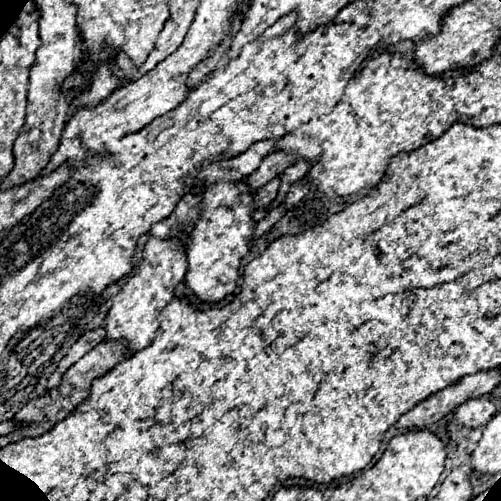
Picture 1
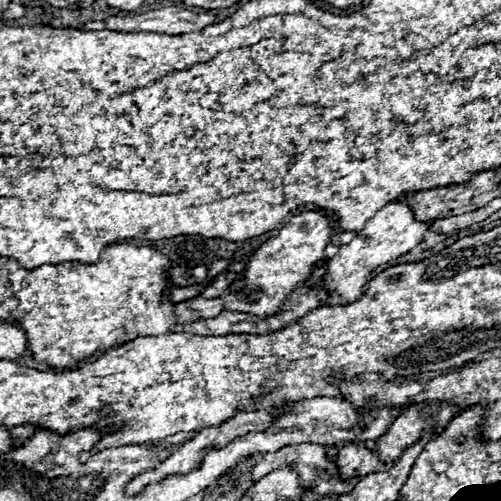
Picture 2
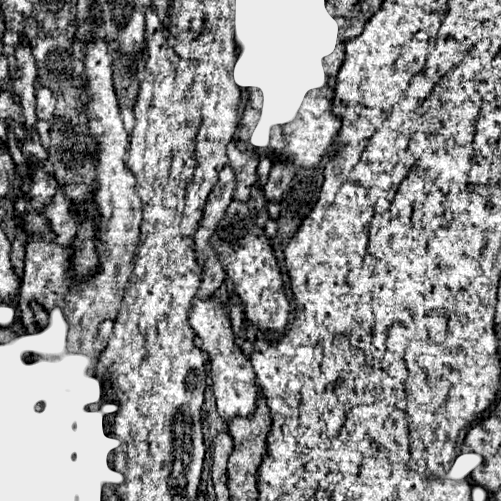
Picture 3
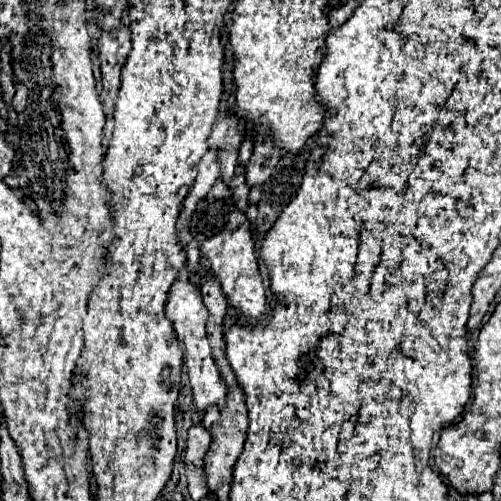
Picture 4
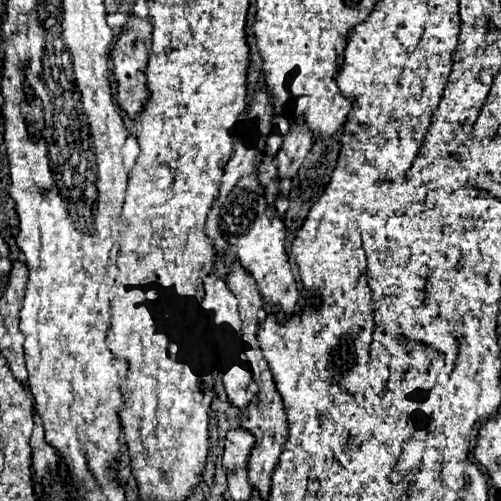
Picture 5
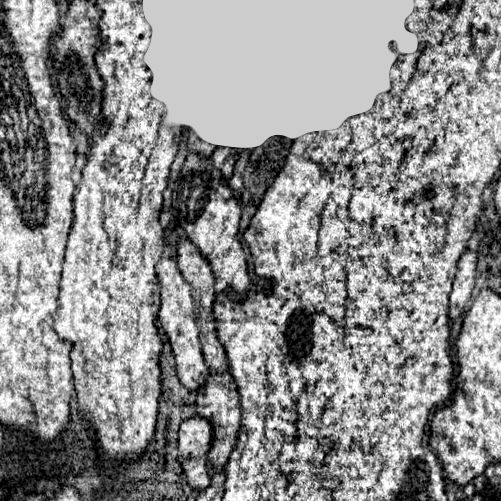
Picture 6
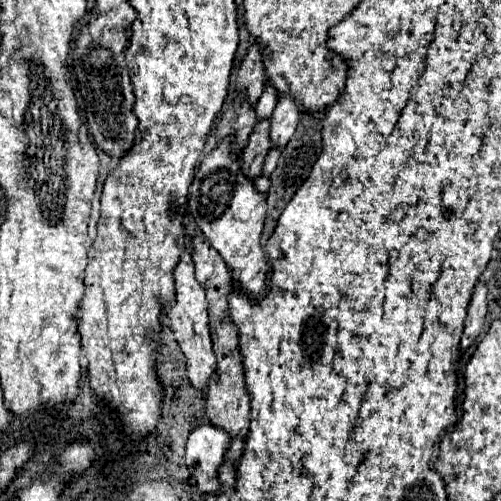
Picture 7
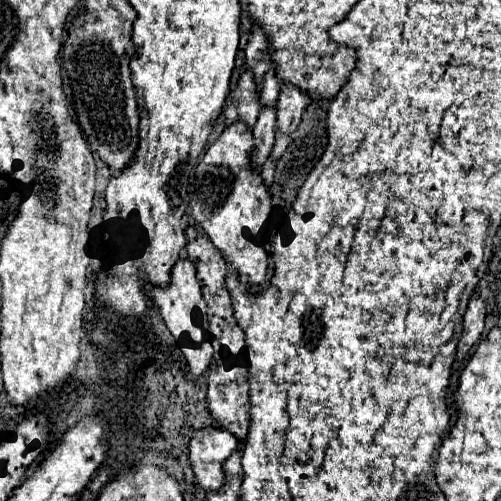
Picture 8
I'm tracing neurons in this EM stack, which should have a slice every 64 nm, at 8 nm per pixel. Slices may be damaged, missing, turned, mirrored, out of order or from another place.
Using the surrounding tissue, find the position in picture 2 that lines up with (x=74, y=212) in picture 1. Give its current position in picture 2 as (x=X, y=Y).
(x=412, y=349)

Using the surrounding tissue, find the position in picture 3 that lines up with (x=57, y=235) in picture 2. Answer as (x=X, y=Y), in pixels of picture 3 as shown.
(x=364, y=84)

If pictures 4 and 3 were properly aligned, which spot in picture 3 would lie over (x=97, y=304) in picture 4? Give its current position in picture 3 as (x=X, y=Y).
(x=121, y=313)

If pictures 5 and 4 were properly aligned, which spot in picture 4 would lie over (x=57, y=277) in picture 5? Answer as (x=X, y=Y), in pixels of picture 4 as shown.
(x=27, y=266)

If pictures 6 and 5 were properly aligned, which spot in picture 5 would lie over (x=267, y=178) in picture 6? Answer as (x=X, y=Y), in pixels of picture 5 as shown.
(x=316, y=190)

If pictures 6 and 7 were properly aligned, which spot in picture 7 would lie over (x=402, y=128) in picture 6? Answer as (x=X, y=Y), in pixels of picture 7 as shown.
(x=427, y=148)

